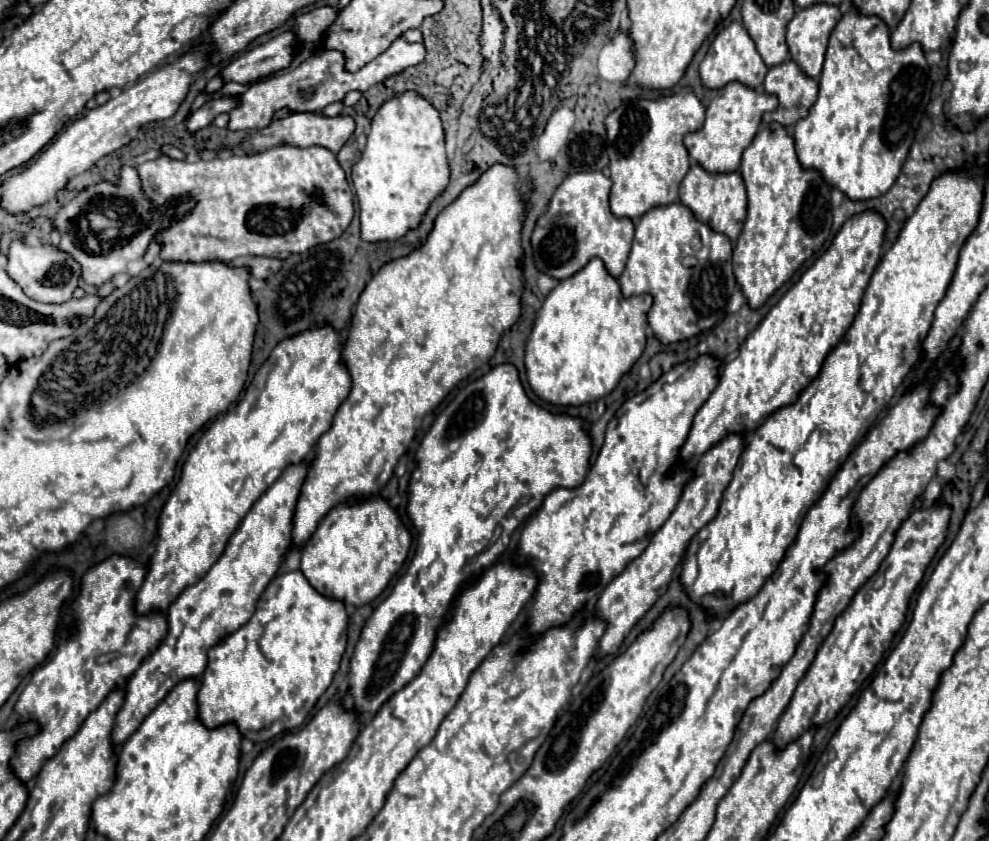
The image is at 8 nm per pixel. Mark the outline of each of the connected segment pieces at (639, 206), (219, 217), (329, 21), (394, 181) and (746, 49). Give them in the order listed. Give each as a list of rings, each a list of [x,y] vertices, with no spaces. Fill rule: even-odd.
[[[690,90],[658,100],[638,100],[636,104],[624,104],[608,114],[606,132],[610,156],[610,212],[616,218],[636,220],[644,212],[656,206],[666,206],[678,200],[680,182],[690,168],[688,152],[682,144],[688,132],[702,128],[704,104]]]
[[[274,146],[260,154],[228,154],[214,160],[170,160],[160,156],[138,166],[146,196],[158,206],[170,204],[178,196],[194,196],[196,208],[190,216],[156,236],[162,242],[162,260],[182,262],[232,262],[238,256],[278,256],[282,252],[306,252],[318,244],[338,238],[354,216],[352,190],[336,154],[322,146]]]
[[[334,6],[314,8],[296,18],[296,34],[302,42],[316,42],[334,24],[338,10]]]
[[[414,92],[388,100],[372,120],[366,148],[352,168],[352,182],[360,204],[360,238],[364,242],[392,242],[418,228],[430,202],[448,186],[450,168],[444,150],[444,130],[436,108],[418,100]]]
[[[732,22],[714,38],[712,46],[708,48],[700,64],[700,80],[702,80],[702,86],[708,90],[724,88],[728,82],[740,82],[752,90],[760,90],[766,72],[768,72],[768,66],[762,62],[752,38],[748,36],[746,28],[740,22]]]

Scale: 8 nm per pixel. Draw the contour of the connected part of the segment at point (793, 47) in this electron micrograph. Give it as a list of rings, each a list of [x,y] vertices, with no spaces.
[[[814,4],[810,8],[798,10],[796,16],[790,20],[788,28],[786,28],[786,44],[788,44],[788,52],[790,52],[790,60],[810,78],[818,78],[822,72],[822,64],[824,64],[824,54],[826,54],[826,44],[830,38],[830,32],[834,30],[834,26],[838,24],[838,20],[842,18],[842,12],[838,6],[830,6],[830,4]]]

